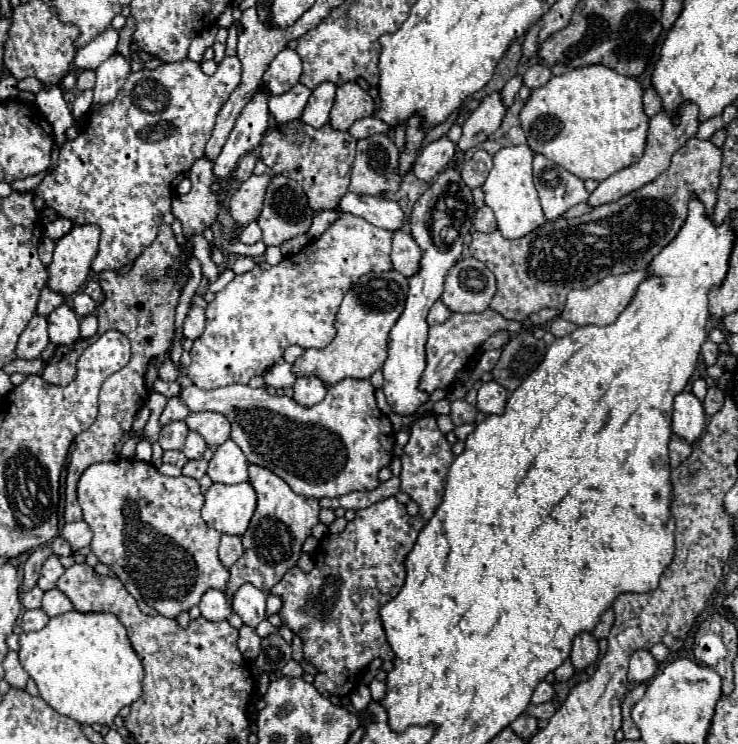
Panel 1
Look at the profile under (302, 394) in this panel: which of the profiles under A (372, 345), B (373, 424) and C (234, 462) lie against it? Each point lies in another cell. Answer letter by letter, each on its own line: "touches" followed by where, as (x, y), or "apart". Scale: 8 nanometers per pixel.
A: touches (314, 376)
B: touches (312, 404)
C: apart

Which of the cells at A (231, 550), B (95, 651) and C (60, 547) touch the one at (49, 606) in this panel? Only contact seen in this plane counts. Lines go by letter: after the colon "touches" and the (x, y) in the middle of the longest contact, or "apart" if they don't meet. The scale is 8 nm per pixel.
A: apart
B: touches (62, 614)
C: apart

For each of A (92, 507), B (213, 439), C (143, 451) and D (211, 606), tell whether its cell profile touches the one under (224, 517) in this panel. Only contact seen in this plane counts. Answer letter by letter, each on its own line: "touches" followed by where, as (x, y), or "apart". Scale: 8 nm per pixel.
A: touches (203, 518)
B: apart
C: apart
D: apart

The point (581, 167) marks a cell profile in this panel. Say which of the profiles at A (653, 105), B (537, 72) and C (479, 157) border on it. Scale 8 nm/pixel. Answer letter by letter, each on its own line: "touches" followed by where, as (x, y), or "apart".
A: touches (643, 106)
B: touches (543, 85)
C: apart

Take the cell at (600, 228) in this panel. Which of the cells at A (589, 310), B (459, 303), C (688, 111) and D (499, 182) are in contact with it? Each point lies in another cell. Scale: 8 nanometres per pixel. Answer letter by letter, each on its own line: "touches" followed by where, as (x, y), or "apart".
A: touches (600, 280)
B: touches (492, 273)
C: touches (648, 182)
D: touches (522, 236)

